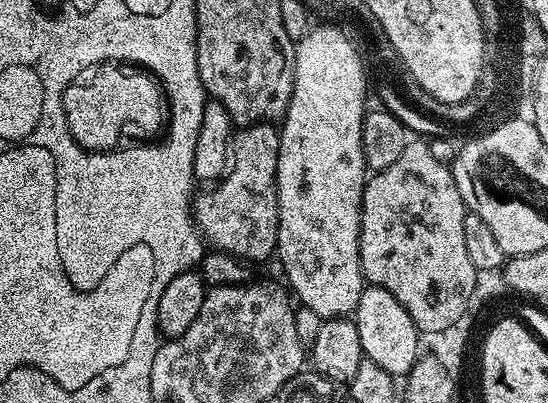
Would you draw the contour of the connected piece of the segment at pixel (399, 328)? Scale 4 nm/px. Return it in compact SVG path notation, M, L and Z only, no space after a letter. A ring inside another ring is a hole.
M366 285L364 292L359 296L355 321L359 328L359 344L363 344L365 357L375 360L379 368L384 368L391 375L408 375L419 357L419 331L411 316L407 316L407 308L403 308L403 304L399 304L399 300L391 296L391 292L378 286Z

